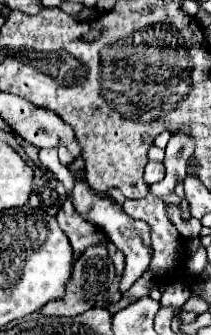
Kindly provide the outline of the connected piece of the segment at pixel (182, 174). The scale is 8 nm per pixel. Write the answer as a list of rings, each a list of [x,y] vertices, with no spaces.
[[[172,134],[168,146],[166,146],[166,158],[164,158],[164,168],[166,168],[166,178],[150,188],[150,194],[162,198],[170,194],[178,182],[184,182],[186,178],[186,162],[188,156],[194,152],[194,140],[182,134]]]

